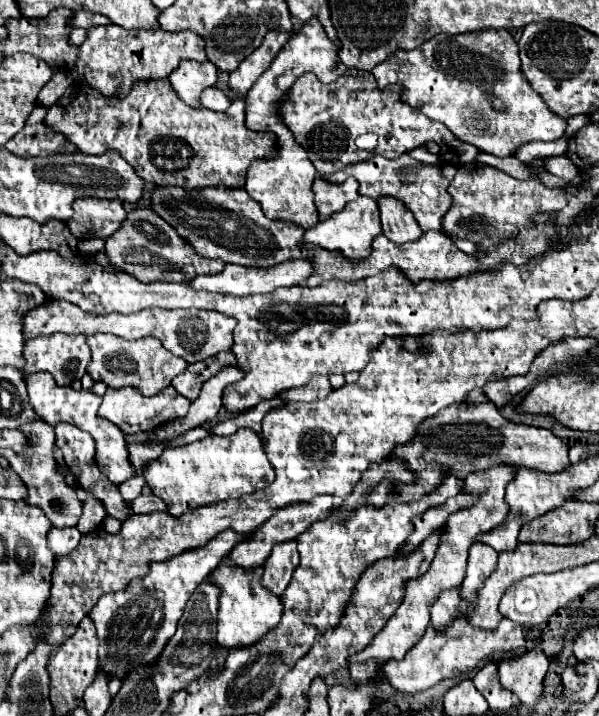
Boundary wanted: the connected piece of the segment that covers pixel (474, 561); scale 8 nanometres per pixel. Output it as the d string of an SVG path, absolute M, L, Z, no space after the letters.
M474 543L470 547L470 557L468 557L468 571L462 583L462 595L464 599L476 599L478 589L486 581L486 577L494 571L498 553L492 551L492 547L484 543Z

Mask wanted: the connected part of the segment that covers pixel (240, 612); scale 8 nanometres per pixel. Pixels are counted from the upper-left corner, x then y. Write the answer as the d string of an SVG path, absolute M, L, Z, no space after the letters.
M224 559L224 563L212 571L208 583L220 587L222 591L218 599L218 645L228 649L248 647L280 623L284 607L280 597L270 595L270 591L262 585L262 567L256 567L252 573L234 565L230 559Z

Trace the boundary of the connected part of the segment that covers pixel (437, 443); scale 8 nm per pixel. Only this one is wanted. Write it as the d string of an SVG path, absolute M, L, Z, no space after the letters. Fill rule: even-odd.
M478 389L478 395L468 395L468 399L460 405L452 405L450 409L440 411L436 417L426 419L418 429L412 441L406 445L396 445L392 451L394 459L406 463L406 467L416 473L412 485L382 479L376 489L366 497L364 503L374 505L376 509L386 505L386 499L392 495L400 501L416 501L432 493L440 483L442 477L454 473L458 479L464 479L468 473L496 467L496 465L516 465L528 467L546 473L558 473L570 465L568 461L568 445L564 445L558 437L552 435L548 429L528 427L528 425L514 425L506 421L494 403L484 397L484 391Z

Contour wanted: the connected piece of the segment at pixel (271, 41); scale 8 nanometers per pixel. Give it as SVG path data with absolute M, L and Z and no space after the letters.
M268 31L268 35L264 37L264 43L252 55L248 55L248 59L244 59L234 73L230 73L230 79L228 79L230 91L234 91L236 95L246 95L246 91L270 67L272 59L288 39L290 39L290 33Z

